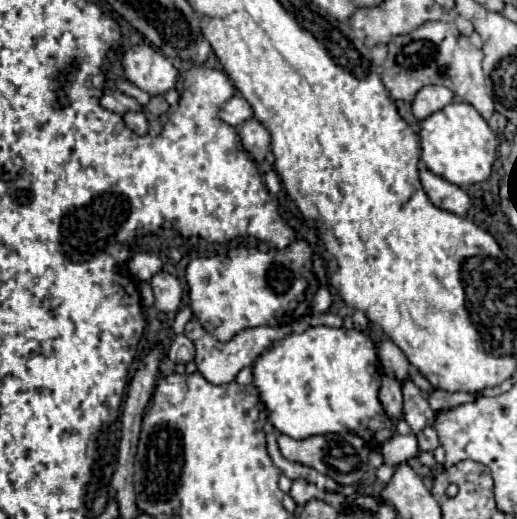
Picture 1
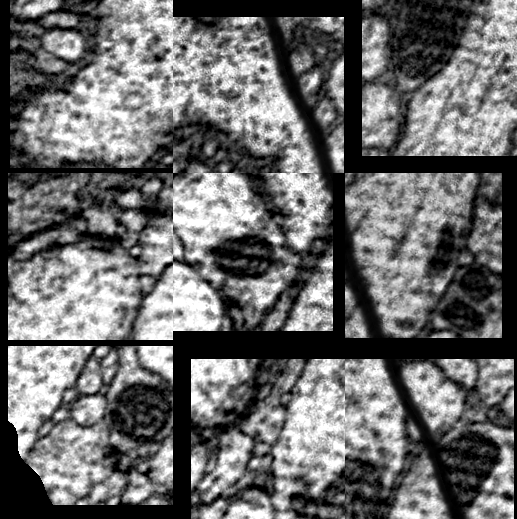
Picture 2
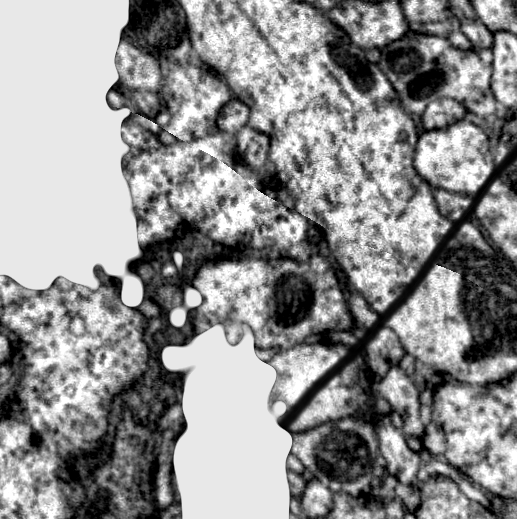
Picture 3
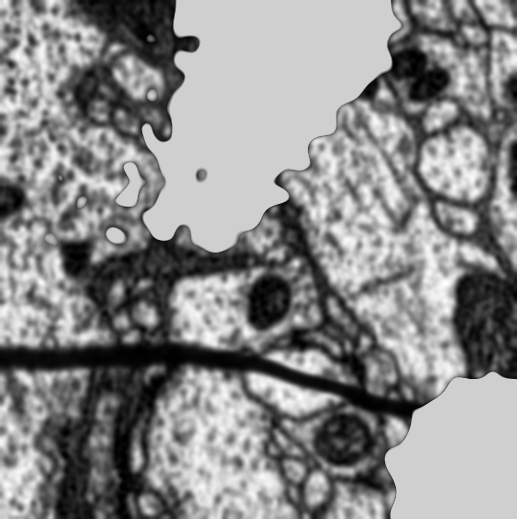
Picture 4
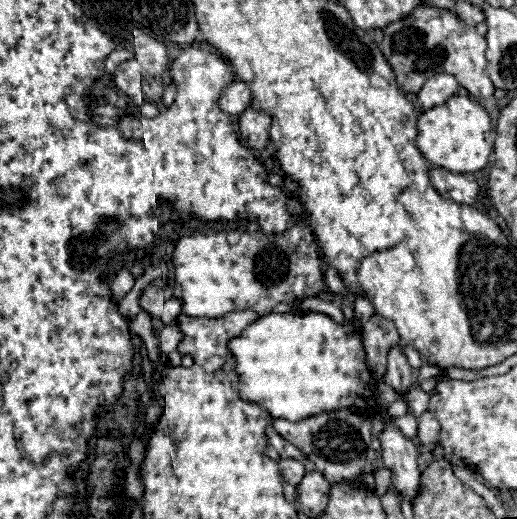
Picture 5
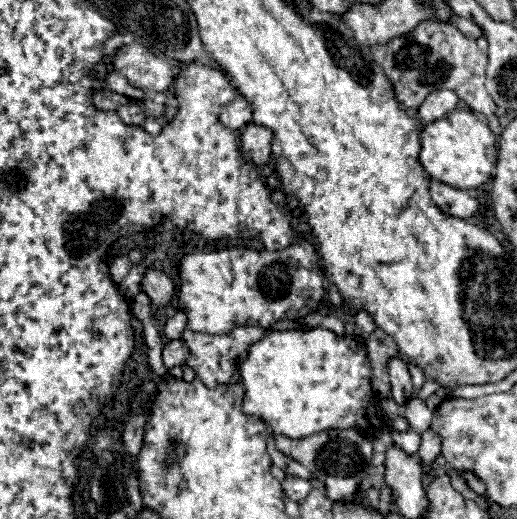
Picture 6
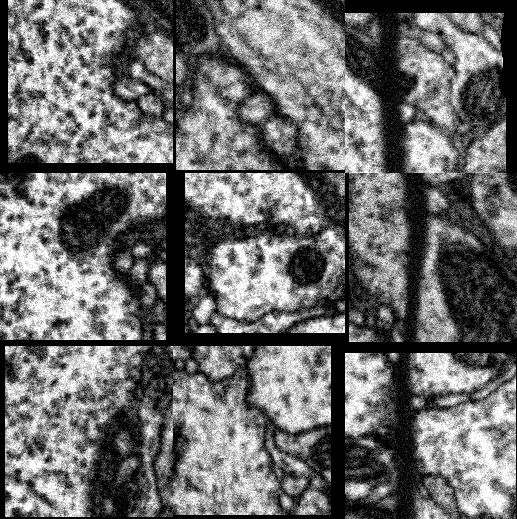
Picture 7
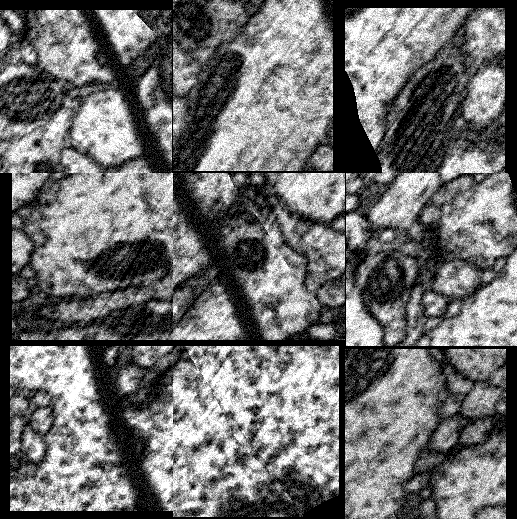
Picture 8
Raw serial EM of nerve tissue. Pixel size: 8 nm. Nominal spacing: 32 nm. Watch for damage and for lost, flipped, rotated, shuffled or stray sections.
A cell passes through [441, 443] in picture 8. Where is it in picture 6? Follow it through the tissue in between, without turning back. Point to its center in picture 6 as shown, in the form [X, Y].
[402, 390]

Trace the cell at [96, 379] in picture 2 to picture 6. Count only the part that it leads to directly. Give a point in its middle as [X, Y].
[297, 489]

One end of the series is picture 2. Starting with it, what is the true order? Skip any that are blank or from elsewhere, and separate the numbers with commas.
2, 3, 4, 5, 6, 7, 8, 1

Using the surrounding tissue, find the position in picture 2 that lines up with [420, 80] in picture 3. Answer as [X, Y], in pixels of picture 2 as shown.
[466, 309]

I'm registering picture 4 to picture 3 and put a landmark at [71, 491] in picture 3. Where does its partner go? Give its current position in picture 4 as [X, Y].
[50, 467]

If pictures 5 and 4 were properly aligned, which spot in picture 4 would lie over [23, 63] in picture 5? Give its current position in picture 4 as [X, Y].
[20, 56]

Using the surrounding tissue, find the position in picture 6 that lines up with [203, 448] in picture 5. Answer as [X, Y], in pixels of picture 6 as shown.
[205, 464]

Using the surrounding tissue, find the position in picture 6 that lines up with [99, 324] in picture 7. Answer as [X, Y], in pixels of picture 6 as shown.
[96, 331]

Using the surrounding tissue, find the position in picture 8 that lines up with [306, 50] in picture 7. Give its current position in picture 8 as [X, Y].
[252, 145]

